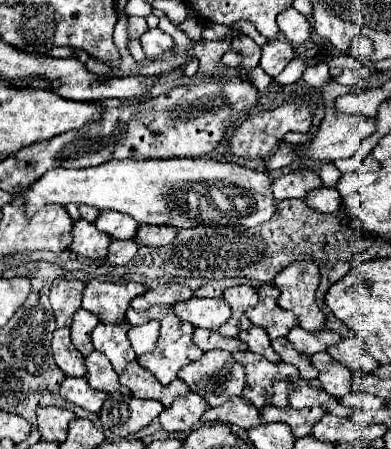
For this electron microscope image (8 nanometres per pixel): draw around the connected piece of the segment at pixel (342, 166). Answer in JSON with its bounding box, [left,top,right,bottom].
[334,149,364,173]

